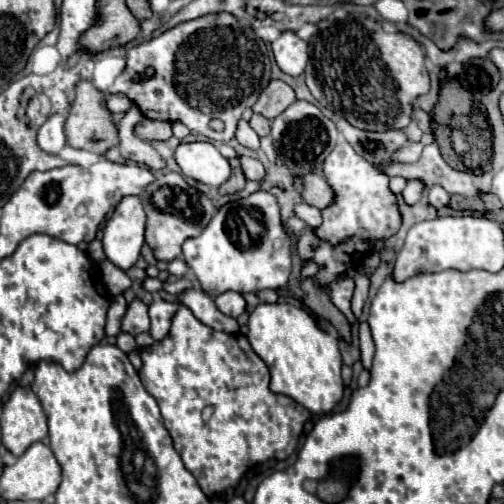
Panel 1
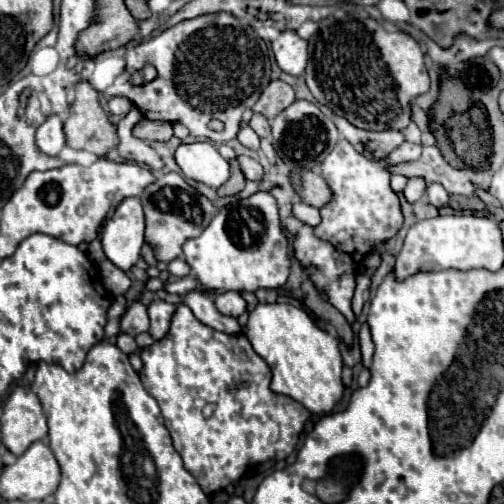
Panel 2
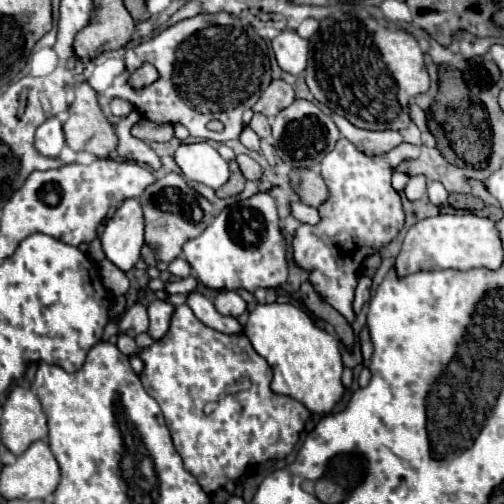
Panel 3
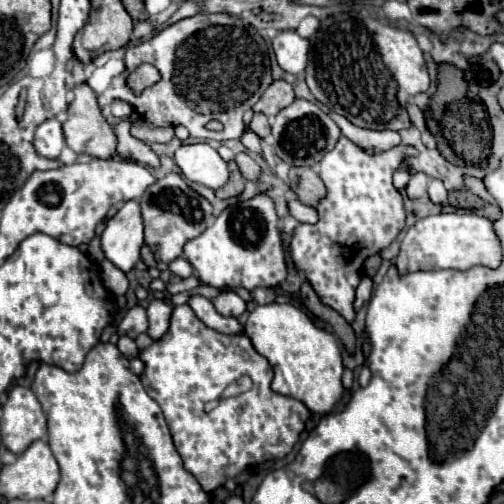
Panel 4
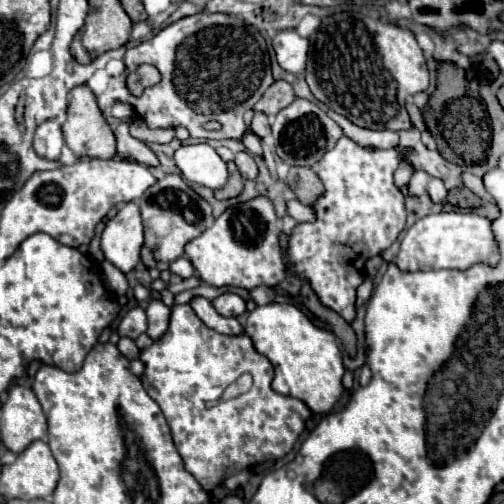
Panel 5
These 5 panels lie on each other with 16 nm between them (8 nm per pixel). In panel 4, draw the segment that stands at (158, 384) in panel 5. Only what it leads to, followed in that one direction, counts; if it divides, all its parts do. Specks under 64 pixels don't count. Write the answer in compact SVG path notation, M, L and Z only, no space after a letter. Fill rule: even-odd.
M188 304L174 306L170 328L168 332L156 340L150 348L140 352L140 360L144 362L144 372L140 376L146 392L158 402L158 406L164 412L164 418L170 426L174 446L178 454L184 460L184 468L198 480L198 484L212 492L218 486L226 482L226 478L232 478L240 474L246 466L254 466L266 460L278 460L284 458L294 444L300 438L300 432L304 430L306 420L310 418L310 410L296 398L276 394L270 388L270 382L274 378L272 366L264 356L260 356L250 338L246 334L238 336L226 336L212 328L208 328ZM242 374L250 374L254 384L248 392L236 396L236 398L224 398L222 392L228 384L236 382Z

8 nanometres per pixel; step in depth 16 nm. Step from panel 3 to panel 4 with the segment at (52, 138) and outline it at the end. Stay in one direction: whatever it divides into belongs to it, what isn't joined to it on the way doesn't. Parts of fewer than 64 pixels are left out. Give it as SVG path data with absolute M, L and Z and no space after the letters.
M50 118L38 126L34 136L34 148L40 156L50 160L56 160L60 156L60 150L64 148L64 134L56 118Z

